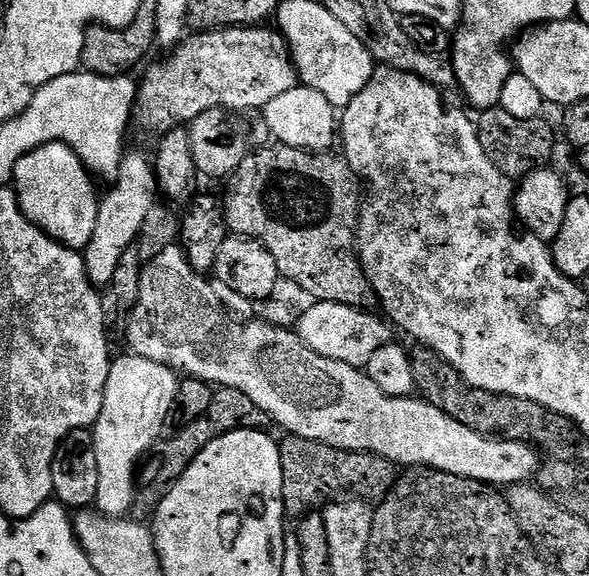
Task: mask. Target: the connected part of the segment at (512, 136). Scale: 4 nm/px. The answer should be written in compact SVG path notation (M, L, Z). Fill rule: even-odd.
M501 108L486 109L476 118L479 143L495 163L495 167L504 177L520 179L531 176L535 171L546 168L553 157L553 129L545 119L515 119L515 115L507 115Z

